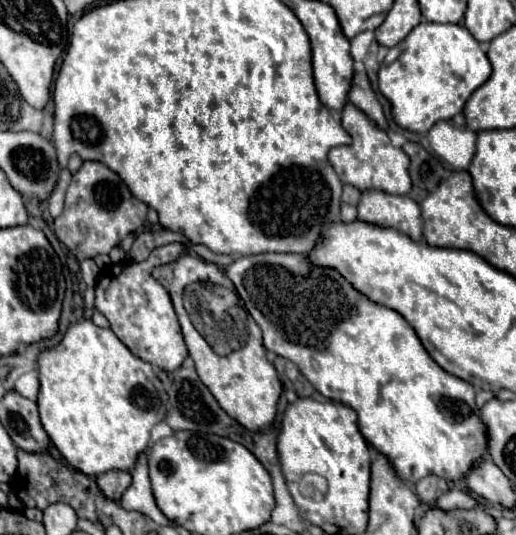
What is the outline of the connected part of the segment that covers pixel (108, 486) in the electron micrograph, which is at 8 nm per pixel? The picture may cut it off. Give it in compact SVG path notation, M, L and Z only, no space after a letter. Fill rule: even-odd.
M108 471L96 479L96 485L106 499L112 499L118 503L124 491L130 487L130 481L132 477L126 471Z

